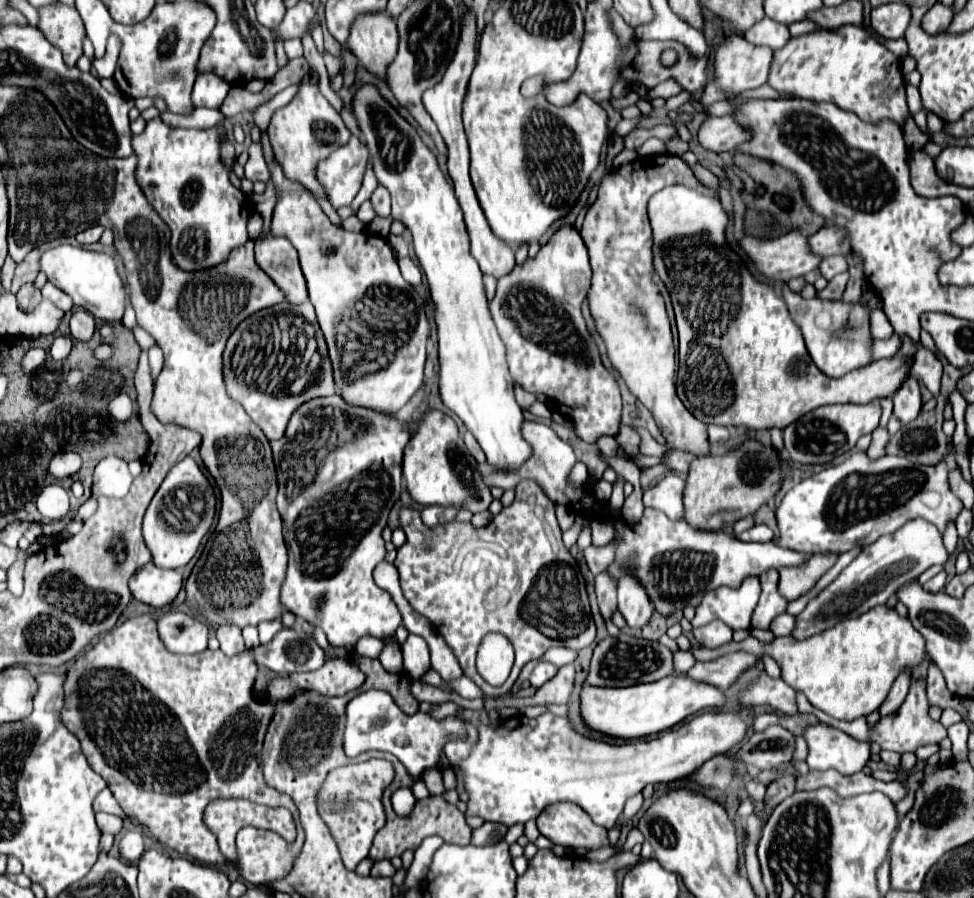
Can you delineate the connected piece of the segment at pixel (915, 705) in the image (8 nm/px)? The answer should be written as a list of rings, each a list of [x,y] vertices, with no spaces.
[[[915,681],[915,683],[911,685],[911,689],[909,689],[909,695],[907,695],[903,707],[899,707],[899,711],[893,713],[889,719],[881,719],[873,731],[867,727],[865,717],[859,717],[859,719],[855,719],[855,721],[839,721],[839,719],[833,719],[833,717],[825,715],[823,711],[815,709],[815,707],[805,699],[805,695],[801,695],[801,693],[797,693],[797,707],[799,707],[801,713],[815,715],[821,723],[829,723],[829,725],[833,725],[835,729],[845,731],[849,737],[853,737],[853,739],[857,739],[857,741],[869,741],[869,739],[873,739],[875,743],[881,745],[881,749],[889,749],[889,751],[897,751],[897,753],[913,753],[913,751],[915,751],[917,747],[921,747],[921,745],[929,745],[929,743],[935,743],[935,745],[937,745],[941,739],[947,737],[947,729],[945,729],[941,723],[933,721],[933,719],[929,717],[929,713],[927,713],[927,711],[929,711],[929,703],[927,703],[927,697],[925,697],[925,681]]]

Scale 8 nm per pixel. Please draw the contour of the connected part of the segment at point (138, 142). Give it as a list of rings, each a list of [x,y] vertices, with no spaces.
[[[161,117],[149,121],[141,135],[133,135],[133,151],[139,157],[137,179],[149,203],[169,225],[173,261],[177,267],[185,271],[213,267],[215,263],[221,263],[221,259],[227,259],[231,249],[245,245],[249,239],[245,225],[253,205],[249,197],[243,191],[235,189],[229,181],[231,171],[223,163],[223,155],[221,155],[221,143],[225,139],[227,139],[227,129],[223,127],[223,123],[217,123],[211,129],[181,129],[163,123]]]

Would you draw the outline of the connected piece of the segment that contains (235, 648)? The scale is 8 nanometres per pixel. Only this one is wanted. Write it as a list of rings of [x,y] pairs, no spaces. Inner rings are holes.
[[[221,625],[217,629],[217,639],[221,643],[221,651],[225,655],[235,655],[239,651],[245,649],[243,637],[241,637],[241,629],[235,625]]]

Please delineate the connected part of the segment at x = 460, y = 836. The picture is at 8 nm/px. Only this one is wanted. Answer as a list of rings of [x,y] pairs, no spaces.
[[[371,751],[369,757],[381,757],[381,759],[387,759],[391,761],[393,769],[395,769],[395,781],[385,789],[385,815],[387,815],[387,823],[383,829],[379,829],[373,840],[373,847],[371,847],[371,853],[369,857],[371,859],[391,859],[395,855],[401,855],[405,849],[417,849],[419,843],[427,837],[427,835],[439,835],[443,837],[445,843],[463,843],[467,845],[469,839],[471,839],[471,827],[465,823],[465,815],[461,813],[455,805],[447,803],[441,795],[429,796],[426,799],[418,800],[413,809],[411,815],[407,817],[399,817],[393,807],[391,807],[391,793],[393,789],[397,787],[403,787],[403,785],[411,785],[411,779],[409,775],[405,773],[405,767],[401,767],[401,763],[397,761],[397,757],[389,755],[389,753],[377,753],[377,751]]]

